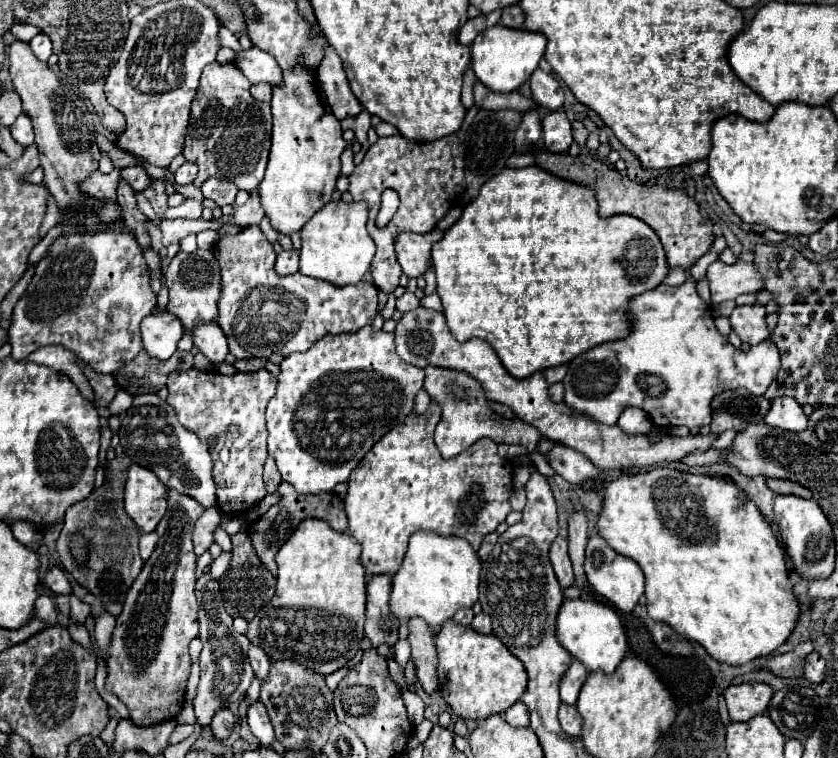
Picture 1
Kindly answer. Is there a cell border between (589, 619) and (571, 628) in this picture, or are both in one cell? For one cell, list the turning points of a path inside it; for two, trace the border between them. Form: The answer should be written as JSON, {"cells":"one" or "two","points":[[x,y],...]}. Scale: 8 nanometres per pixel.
{"cells":"one","points":[[580,620]]}

